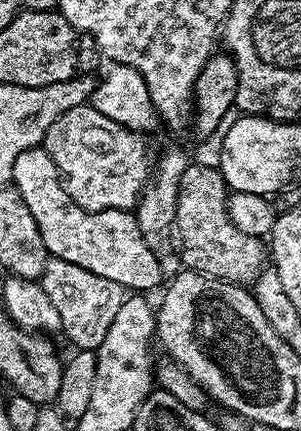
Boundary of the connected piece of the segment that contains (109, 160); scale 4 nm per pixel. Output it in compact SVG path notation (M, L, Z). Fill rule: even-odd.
M91 103L74 107L74 111L66 111L50 127L44 136L42 148L54 159L54 167L58 167L60 179L64 182L66 195L78 203L86 211L106 211L107 209L135 210L140 195L150 181L150 165L148 169L148 149L144 146L145 139L139 132L125 129L116 122L96 111Z

